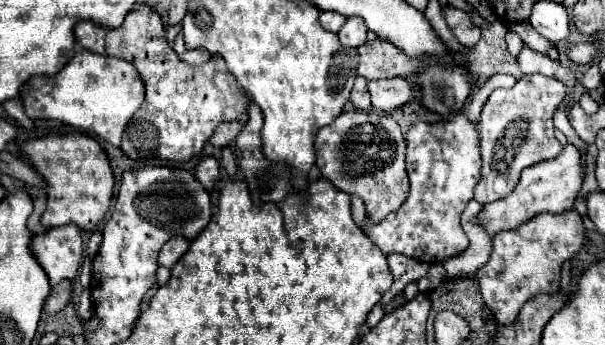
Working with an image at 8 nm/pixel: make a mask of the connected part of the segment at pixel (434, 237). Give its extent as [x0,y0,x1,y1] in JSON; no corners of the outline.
[367,113,481,263]

